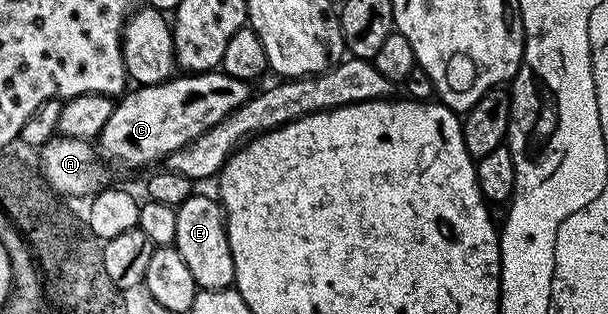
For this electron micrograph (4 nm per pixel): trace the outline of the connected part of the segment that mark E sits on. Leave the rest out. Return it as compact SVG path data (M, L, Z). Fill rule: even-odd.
M192 193L177 208L177 233L173 246L181 253L189 273L193 273L196 288L204 291L225 291L235 282L233 253L229 249L227 221L218 198Z

